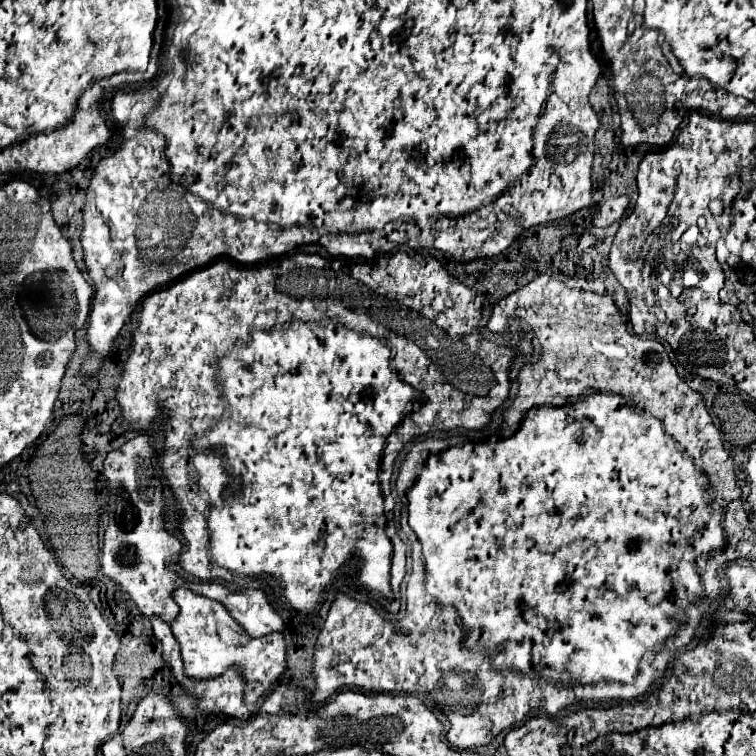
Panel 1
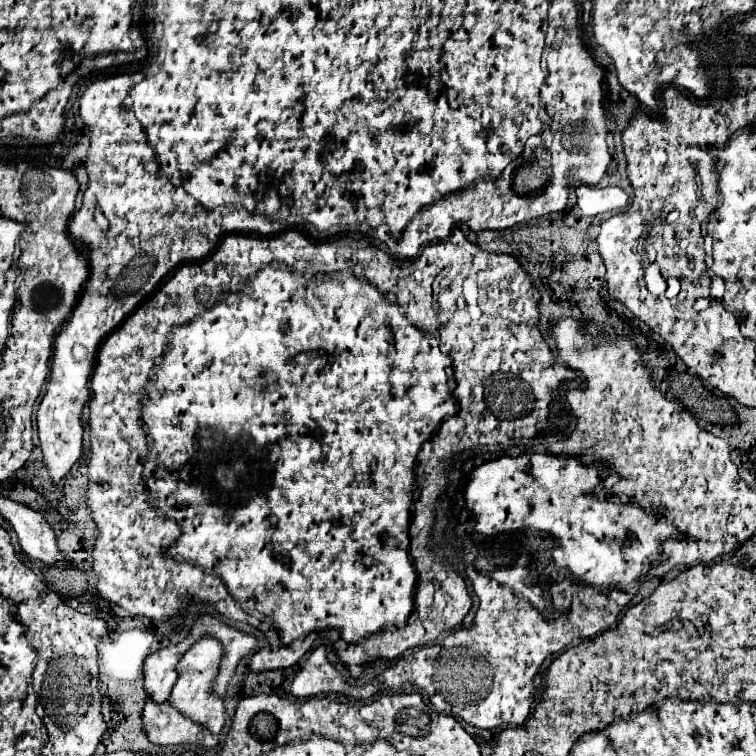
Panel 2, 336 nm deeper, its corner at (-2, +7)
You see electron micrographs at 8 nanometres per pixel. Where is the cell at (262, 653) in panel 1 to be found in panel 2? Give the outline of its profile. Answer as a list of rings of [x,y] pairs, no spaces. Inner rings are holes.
[[[204,636],[202,640],[198,640],[180,660],[178,664],[178,672],[180,672],[180,678],[168,698],[170,706],[174,706],[180,714],[184,714],[186,718],[190,718],[192,722],[212,730],[212,734],[220,734],[222,726],[224,726],[224,702],[216,696],[210,694],[210,682],[216,678],[218,674],[218,666],[220,666],[220,660],[222,660],[222,644],[212,638],[212,636]]]

